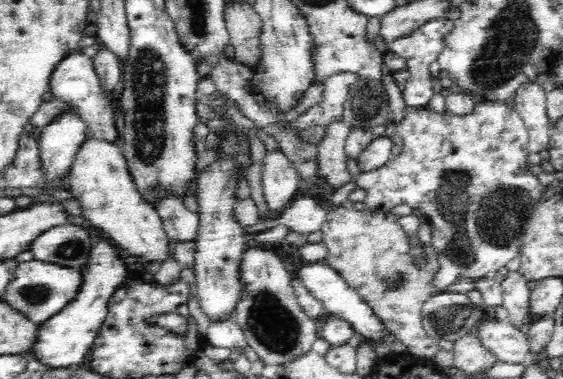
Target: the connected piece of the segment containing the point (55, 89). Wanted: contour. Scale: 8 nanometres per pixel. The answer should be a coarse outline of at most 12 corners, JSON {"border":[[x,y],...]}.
{"border":[[61,59],[53,98],[77,107],[86,136],[117,142],[115,111],[102,98],[94,59]]}

